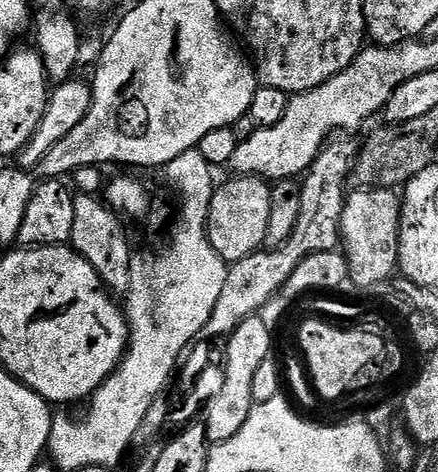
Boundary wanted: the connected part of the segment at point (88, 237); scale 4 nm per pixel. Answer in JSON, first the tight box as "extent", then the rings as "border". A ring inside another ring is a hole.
{"extent":[71,195,134,295],"border":[[[80,195],[76,197],[71,248],[75,249],[78,255],[82,255],[82,259],[86,259],[86,263],[90,263],[90,267],[94,267],[94,271],[100,277],[101,286],[112,295],[118,295],[118,293],[120,295],[127,294],[130,287],[130,267],[132,266],[134,248],[132,249],[131,243],[128,242],[128,233],[124,230],[123,224],[125,225],[125,222],[121,220],[117,212],[109,209],[99,196]]]}

